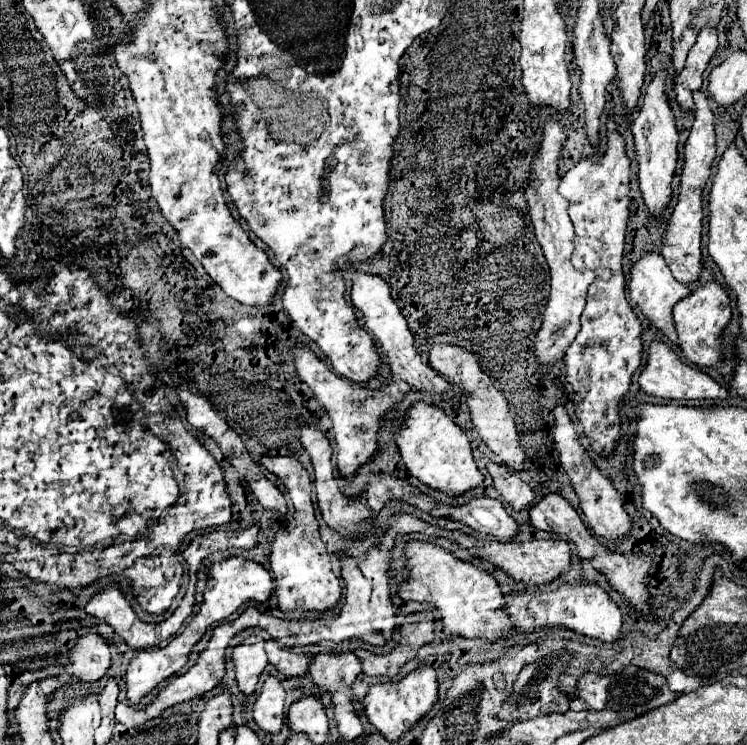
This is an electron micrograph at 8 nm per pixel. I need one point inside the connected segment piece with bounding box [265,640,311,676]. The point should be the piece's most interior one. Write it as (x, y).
(291, 664)

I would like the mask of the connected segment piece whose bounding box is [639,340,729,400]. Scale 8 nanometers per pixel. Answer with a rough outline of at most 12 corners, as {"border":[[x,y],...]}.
{"border":[[661,340],[649,346],[643,392],[665,400],[727,398],[727,388],[681,362]]}

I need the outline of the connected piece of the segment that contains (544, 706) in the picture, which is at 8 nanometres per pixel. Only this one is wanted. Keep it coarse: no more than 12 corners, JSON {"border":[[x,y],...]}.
{"border":[[559,650],[521,668],[499,710],[519,724],[565,714],[559,678],[573,654]]}

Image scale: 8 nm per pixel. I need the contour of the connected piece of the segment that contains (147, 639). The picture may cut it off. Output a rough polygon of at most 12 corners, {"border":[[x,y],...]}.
{"border":[[117,584],[91,596],[85,612],[105,620],[135,650],[173,636],[195,604],[189,584],[169,618],[139,620]]}

